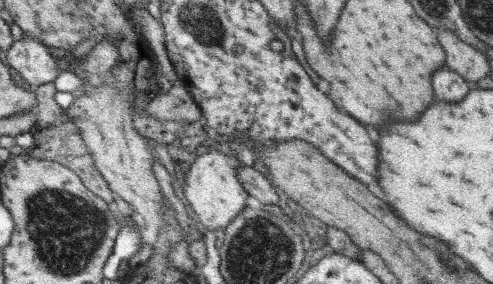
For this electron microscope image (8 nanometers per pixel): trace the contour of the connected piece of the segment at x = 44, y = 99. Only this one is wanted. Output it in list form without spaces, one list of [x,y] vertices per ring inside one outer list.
[[[55,82],[38,85],[33,91],[36,94],[36,99],[38,99],[38,105],[35,108],[36,122],[34,122],[32,129],[34,143],[32,143],[33,145],[29,149],[32,157],[54,161],[68,167],[68,169],[72,169],[87,184],[88,189],[104,198],[108,203],[112,203],[115,193],[108,187],[106,178],[102,177],[99,171],[96,170],[91,151],[86,149],[87,143],[84,141],[84,135],[82,135],[80,127],[73,123],[68,113],[63,111],[54,100],[54,95],[56,95],[57,91]]]

